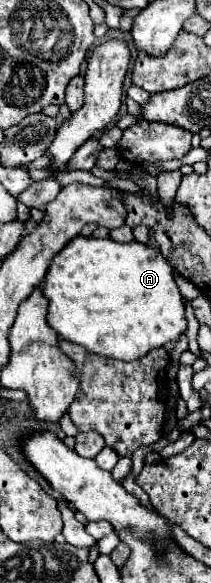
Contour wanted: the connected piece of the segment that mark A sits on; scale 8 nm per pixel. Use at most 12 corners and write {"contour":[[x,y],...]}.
{"contour":[[75,238],[43,294],[59,338],[123,362],[187,330],[175,268]]}

